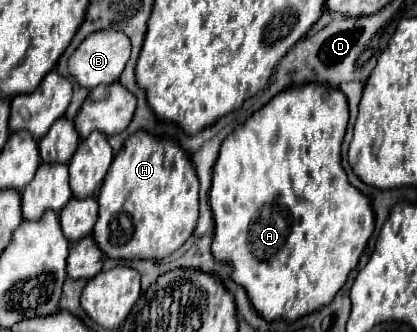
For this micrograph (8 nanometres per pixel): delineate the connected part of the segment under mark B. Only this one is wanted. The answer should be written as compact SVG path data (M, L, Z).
M114 28L94 32L86 40L82 40L82 44L70 56L70 60L68 60L70 74L84 88L96 88L100 84L112 84L120 78L120 74L122 74L122 70L130 58L130 50L132 50L130 38L124 32L114 30Z

